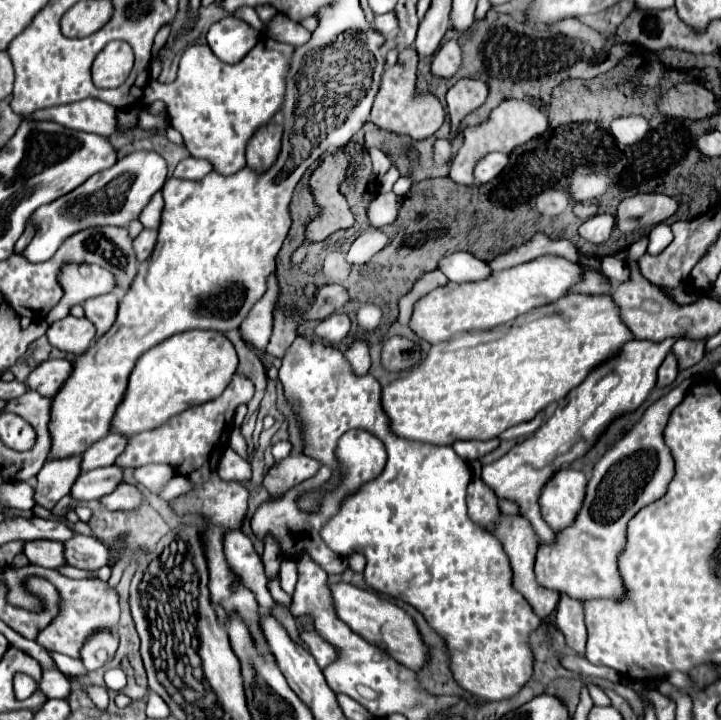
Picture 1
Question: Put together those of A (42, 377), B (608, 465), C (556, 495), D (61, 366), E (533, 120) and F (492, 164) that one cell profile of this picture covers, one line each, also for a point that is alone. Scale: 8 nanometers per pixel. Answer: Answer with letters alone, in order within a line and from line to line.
A D
B
C
E
F

